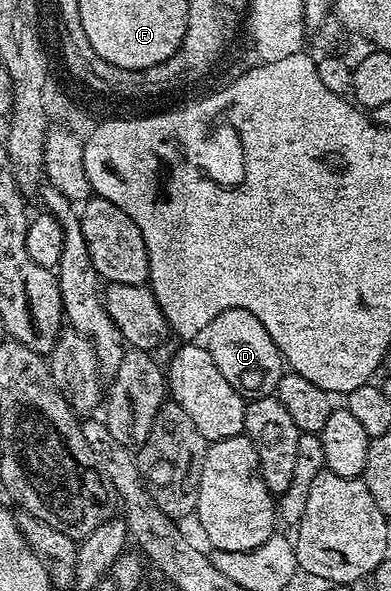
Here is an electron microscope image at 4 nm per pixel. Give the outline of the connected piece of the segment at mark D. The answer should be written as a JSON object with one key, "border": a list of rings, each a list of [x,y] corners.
{"border":[[[231,308],[217,314],[208,327],[206,347],[222,378],[226,378],[226,382],[230,382],[230,386],[248,400],[273,395],[286,371],[284,355],[278,350],[274,338],[266,334],[266,326],[262,326],[250,310]]]}

